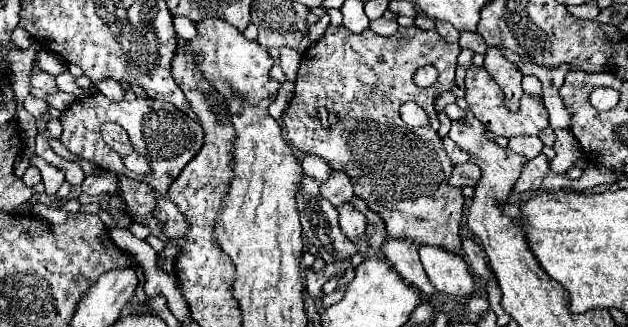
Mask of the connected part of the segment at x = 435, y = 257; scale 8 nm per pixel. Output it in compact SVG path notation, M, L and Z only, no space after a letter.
M429 246L419 248L419 254L429 280L441 294L457 298L469 298L473 294L473 278L461 256Z

